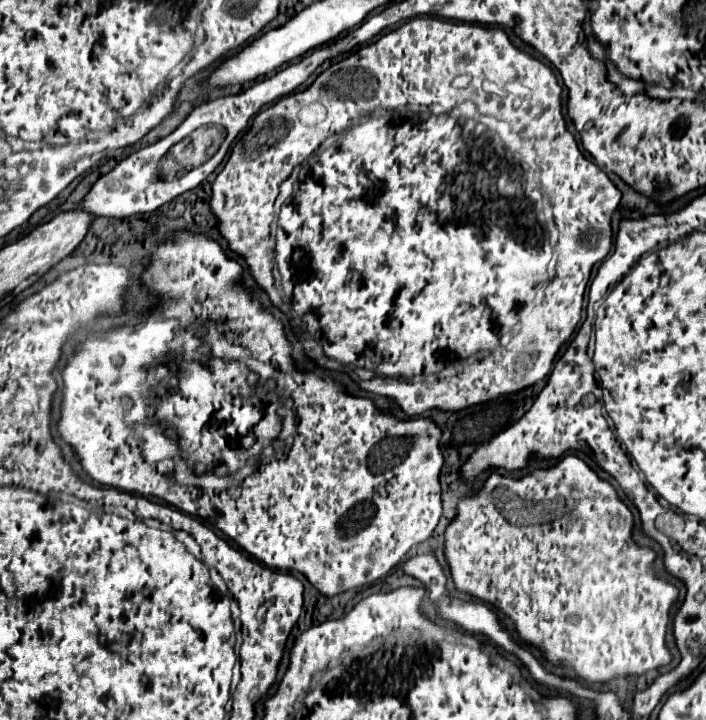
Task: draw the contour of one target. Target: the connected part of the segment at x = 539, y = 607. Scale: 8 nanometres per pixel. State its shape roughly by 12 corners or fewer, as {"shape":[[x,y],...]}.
{"shape":[[581,458],[495,470],[455,588],[587,684],[673,660],[677,586]]}

